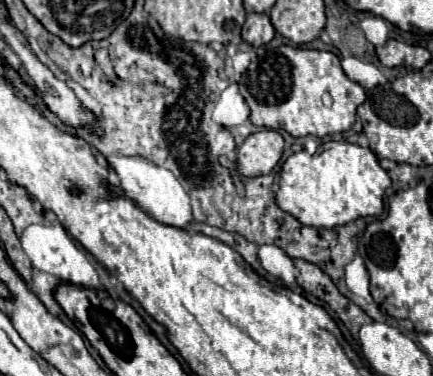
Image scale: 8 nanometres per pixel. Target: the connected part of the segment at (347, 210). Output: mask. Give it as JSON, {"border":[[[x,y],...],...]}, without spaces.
{"border":[[[329,141],[327,145],[319,147],[318,151],[310,155],[303,149],[299,153],[293,153],[285,159],[281,167],[281,179],[279,179],[279,191],[277,191],[277,205],[297,217],[303,225],[311,227],[337,227],[345,225],[349,221],[355,221],[359,217],[367,215],[381,215],[383,213],[383,195],[385,189],[391,185],[391,177],[387,171],[379,165],[377,155],[369,147],[359,147],[347,141]]]}

